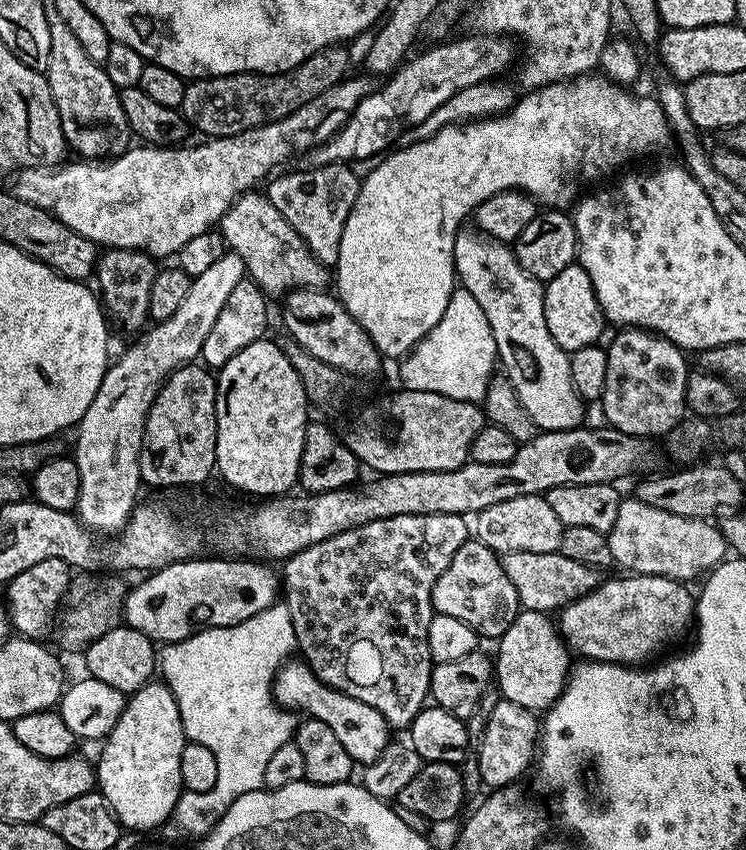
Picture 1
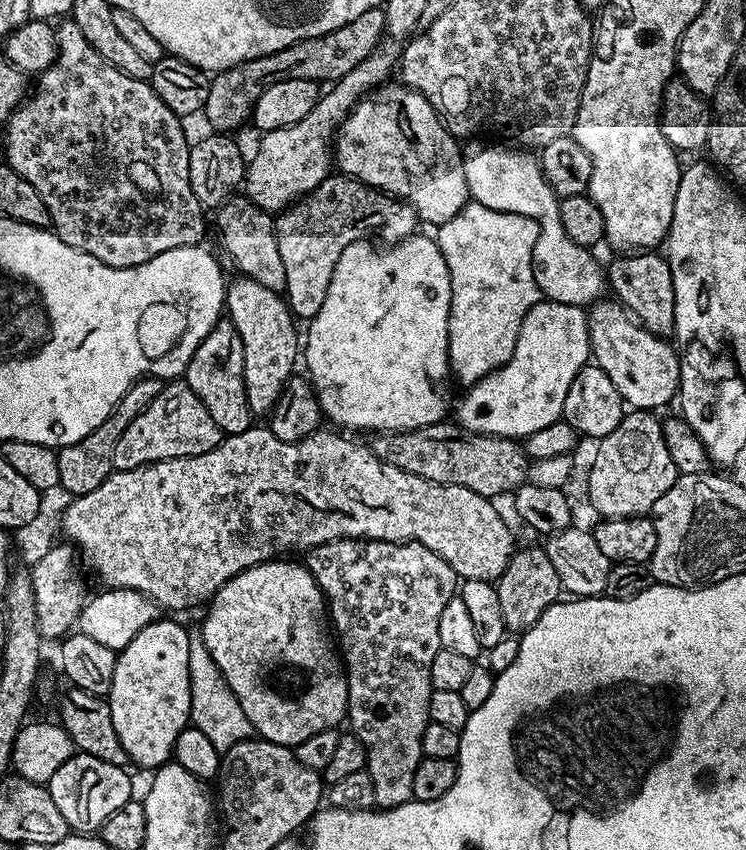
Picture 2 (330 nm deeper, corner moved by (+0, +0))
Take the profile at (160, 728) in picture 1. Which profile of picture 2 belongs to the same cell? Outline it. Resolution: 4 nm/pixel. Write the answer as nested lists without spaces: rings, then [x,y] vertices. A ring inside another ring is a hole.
[[[153,619],[122,649],[114,666],[114,682],[106,697],[114,730],[122,750],[126,750],[129,761],[134,765],[141,764],[147,770],[155,770],[173,759],[176,750],[176,739],[183,728],[189,727],[191,714],[191,682],[189,669],[190,632],[176,620]]]

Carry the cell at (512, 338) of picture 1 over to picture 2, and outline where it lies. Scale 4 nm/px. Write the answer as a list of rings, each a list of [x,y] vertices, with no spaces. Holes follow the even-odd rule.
[[[385,82],[379,88],[367,93],[356,103],[340,125],[334,141],[334,164],[343,175],[360,180],[372,188],[378,188],[390,196],[408,201],[421,221],[431,226],[450,222],[470,203],[470,197],[463,173],[462,148],[457,137],[444,127],[440,115],[433,110],[422,94],[403,83]]]

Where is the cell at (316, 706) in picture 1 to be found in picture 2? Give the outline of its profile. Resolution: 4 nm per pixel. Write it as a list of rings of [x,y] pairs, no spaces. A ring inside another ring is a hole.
[[[292,558],[267,560],[264,564],[242,570],[242,574],[238,574],[224,583],[212,595],[211,601],[207,605],[207,608],[209,608],[208,613],[204,616],[202,637],[206,650],[209,651],[210,658],[216,663],[216,670],[220,671],[224,676],[230,691],[236,696],[238,704],[242,706],[242,710],[246,712],[247,718],[255,728],[255,735],[275,744],[295,746],[306,742],[306,738],[310,738],[310,734],[318,734],[322,730],[336,728],[340,726],[340,723],[345,723],[348,715],[348,677],[346,675],[345,665],[338,655],[338,648],[334,643],[333,633],[330,631],[330,616],[326,611],[323,590],[318,586],[314,574],[310,574],[307,563],[300,561],[299,564],[296,560],[288,559]]]

